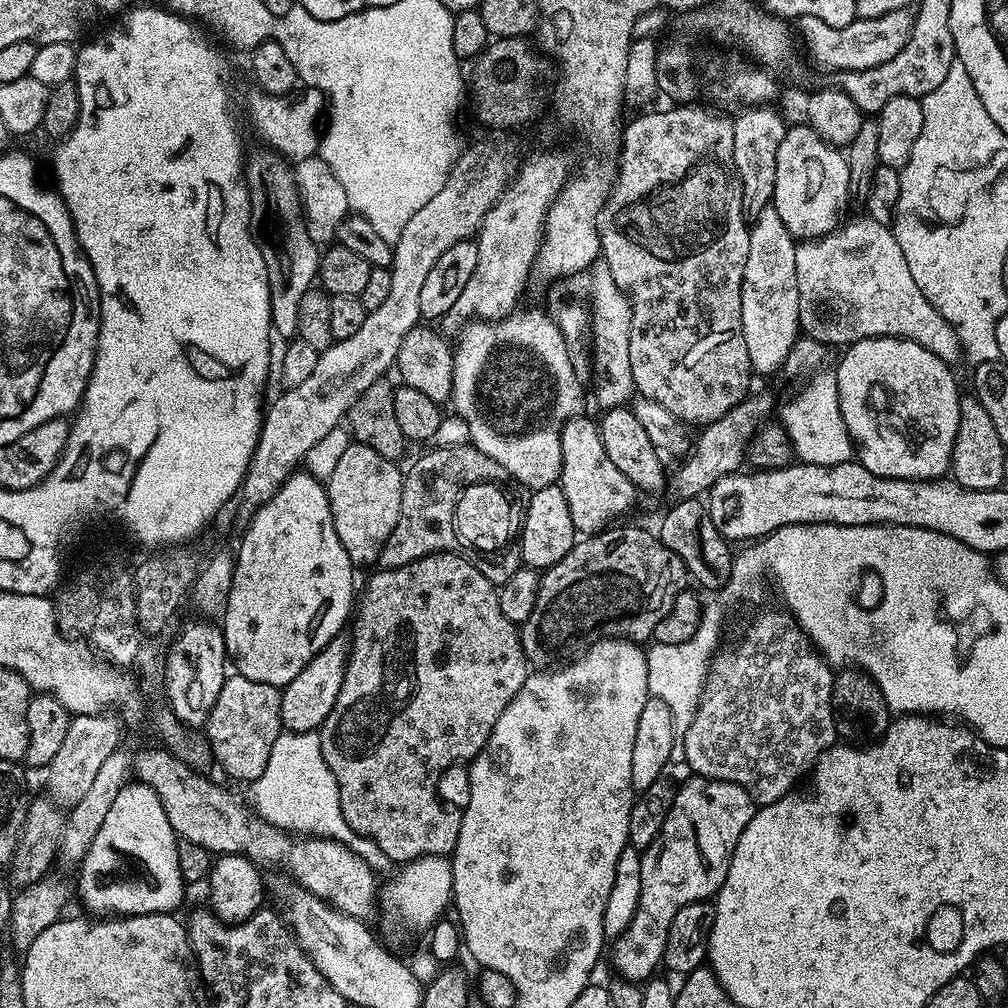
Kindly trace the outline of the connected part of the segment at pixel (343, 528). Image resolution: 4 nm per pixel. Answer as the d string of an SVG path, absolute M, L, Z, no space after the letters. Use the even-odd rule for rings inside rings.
M349 442L342 458L335 463L334 472L328 476L326 481L328 505L334 530L353 565L372 563L375 565L379 561L380 551L398 522L403 480L404 472L397 461L387 460L382 454L378 454L378 450L365 444Z

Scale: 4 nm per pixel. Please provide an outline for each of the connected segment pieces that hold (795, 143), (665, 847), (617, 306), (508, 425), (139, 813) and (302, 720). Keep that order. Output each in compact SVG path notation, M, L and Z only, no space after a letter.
M801 122L801 124L794 125L793 128L791 125L784 133L782 146L778 146L778 166L774 170L774 194L771 203L771 207L776 208L778 212L778 218L782 218L788 233L793 238L819 238L828 232L832 232L841 223L840 208L847 206L848 195L850 195L850 166L848 165L847 155L839 147L825 142L807 123Z
M693 775L691 779L676 788L676 797L666 814L666 822L662 822L660 835L649 848L643 849L640 857L641 893L638 894L637 912L625 932L615 937L610 944L612 964L628 982L647 981L655 973L652 971L661 967L670 922L674 922L674 914L678 914L682 906L708 902L715 897L728 873L734 846L742 830L746 830L754 811L750 794L746 794L742 786L725 780L707 780L706 777L698 775Z
M607 266L593 267L591 272L590 320L594 325L594 336L596 332L596 365L593 366L592 372L596 375L596 400L601 404L601 409L607 410L627 405L634 396L628 357L632 305L625 292L614 282Z
M528 308L525 312L513 310L499 318L476 318L460 332L456 344L451 349L452 354L452 394L450 404L456 407L456 412L462 419L468 423L468 436L472 447L477 448L482 454L494 458L498 466L505 473L508 471L514 479L520 484L525 484L528 490L545 488L551 484L557 483L560 479L560 467L562 466L562 442L560 441L560 429L564 421L571 419L573 416L579 416L585 411L584 409L584 392L580 389L580 382L576 378L572 366L572 358L568 354L570 345L565 340L564 335L560 333L560 327L556 325L555 319L547 311L539 312L536 308Z
M139 782L125 783L122 790L118 790L118 798L114 798L114 803L110 806L110 810L106 813L106 818L102 821L102 830L98 830L98 834L94 834L94 842L90 842L90 846L86 850L86 854L78 864L80 869L80 877L77 878L76 884L74 880L74 888L80 891L80 900L89 908L92 914L115 914L121 916L149 916L150 914L175 913L176 907L180 904L180 899L184 896L184 888L186 882L182 878L182 874L178 870L178 837L175 830L170 826L170 822L166 818L166 810L162 806L162 802L158 798L158 794L154 794L154 790L150 790L150 786Z
M347 635L335 636L326 647L318 650L318 654L314 654L314 658L310 658L310 662L306 662L306 666L302 666L302 670L298 670L298 674L294 674L289 684L284 685L280 694L278 720L287 731L308 732L319 729L324 723L324 719L333 709L337 692L342 686L346 653L349 647L350 640Z

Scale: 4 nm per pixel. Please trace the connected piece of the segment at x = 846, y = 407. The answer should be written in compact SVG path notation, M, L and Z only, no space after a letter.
M875 336L865 340L855 340L854 343L847 345L843 352L844 357L841 358L840 365L835 365L834 368L838 386L838 402L858 462L862 466L866 466L866 470L870 470L870 474L895 480L935 480L943 477L949 471L949 464L952 460L952 447L955 446L955 436L958 434L960 401L962 399L962 392L956 385L956 376L952 373L953 369L943 360L939 360L930 350L918 346L918 342L903 340L901 336Z

